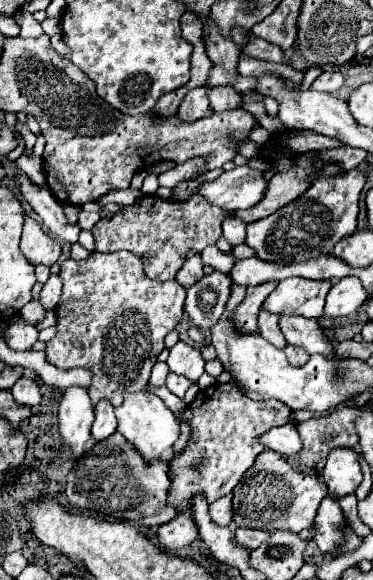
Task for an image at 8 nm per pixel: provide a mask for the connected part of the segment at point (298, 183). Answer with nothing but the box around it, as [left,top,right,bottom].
[235,151,315,223]

